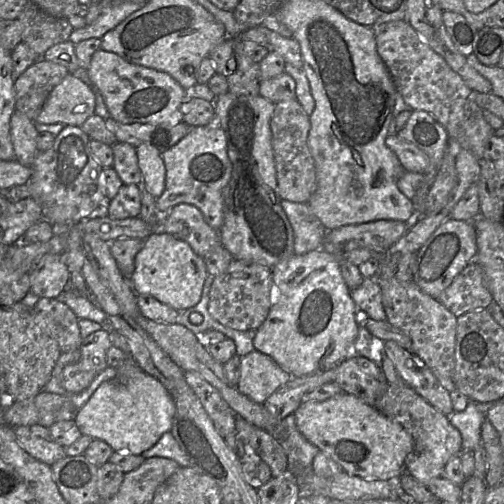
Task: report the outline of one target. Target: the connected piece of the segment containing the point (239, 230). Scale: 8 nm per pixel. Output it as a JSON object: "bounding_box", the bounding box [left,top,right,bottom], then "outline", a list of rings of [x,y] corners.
{"bounding_box":[215,92,294,269],"outline":[[[226,92],[215,98],[217,123],[227,139],[227,154],[232,164],[231,178],[223,190],[223,224],[219,229],[220,242],[235,260],[253,262],[272,269],[294,254],[294,234],[281,207],[277,190],[276,170],[272,148],[270,121],[275,104],[263,96]]]}

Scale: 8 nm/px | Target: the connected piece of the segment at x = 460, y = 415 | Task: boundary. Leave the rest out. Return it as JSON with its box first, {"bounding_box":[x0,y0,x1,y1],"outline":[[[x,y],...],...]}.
{"bounding_box":[449,399,486,453],"outline":[[[470,399],[467,408],[462,412],[454,412],[449,416],[450,422],[456,427],[462,436],[462,452],[473,453],[480,445],[481,427],[486,419],[486,413],[482,413]]]}

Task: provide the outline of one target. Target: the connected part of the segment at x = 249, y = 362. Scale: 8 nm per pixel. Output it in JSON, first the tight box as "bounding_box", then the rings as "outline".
{"bounding_box":[237,350,292,405],"outline":[[[253,350],[241,357],[237,388],[252,401],[263,405],[291,379],[292,377],[272,358]]]}

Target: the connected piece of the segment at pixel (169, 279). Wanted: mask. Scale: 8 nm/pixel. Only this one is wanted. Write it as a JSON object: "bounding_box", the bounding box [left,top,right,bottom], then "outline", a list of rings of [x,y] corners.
{"bounding_box":[130,230,206,311],"outline":[[[157,230],[142,241],[142,247],[134,258],[134,271],[130,282],[137,294],[150,294],[180,311],[198,303],[206,276],[203,258],[198,256],[186,241]]]}

